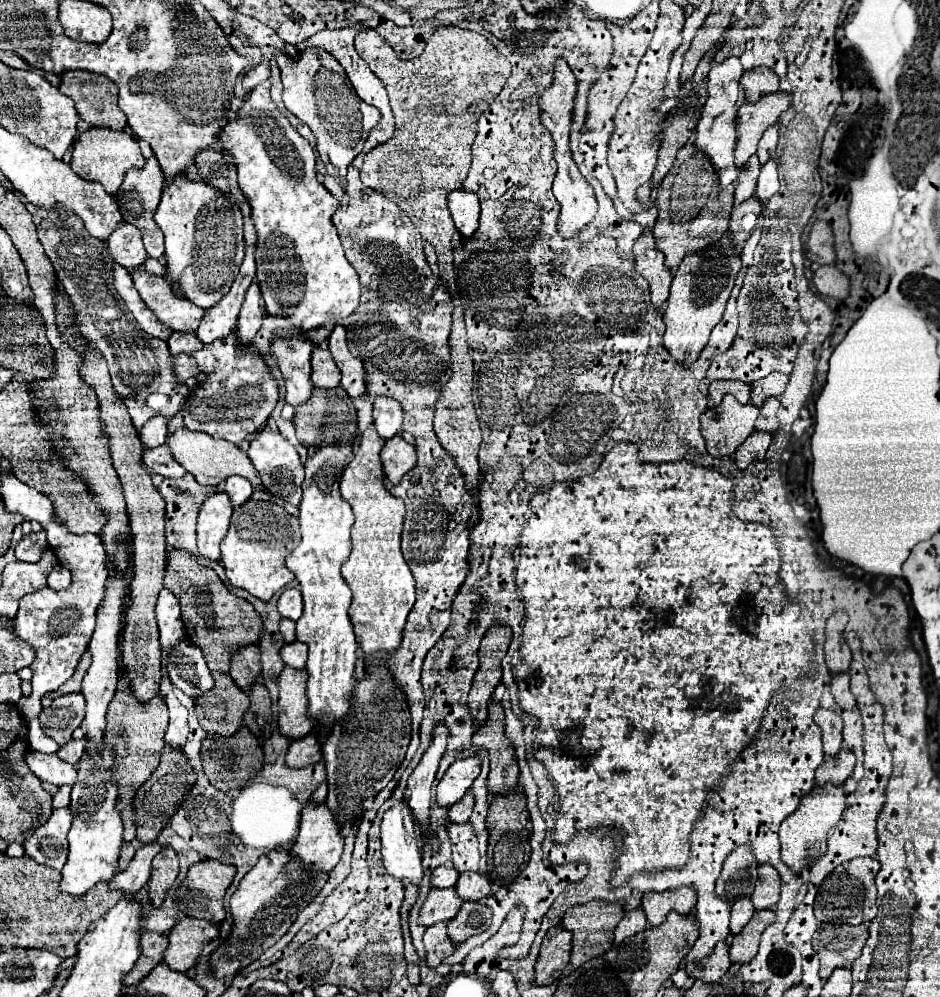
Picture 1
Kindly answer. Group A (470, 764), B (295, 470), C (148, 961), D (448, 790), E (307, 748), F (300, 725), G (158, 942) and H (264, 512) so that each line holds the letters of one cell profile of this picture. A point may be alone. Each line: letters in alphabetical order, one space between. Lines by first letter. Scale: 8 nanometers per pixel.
A D
B
C G
E
F
H

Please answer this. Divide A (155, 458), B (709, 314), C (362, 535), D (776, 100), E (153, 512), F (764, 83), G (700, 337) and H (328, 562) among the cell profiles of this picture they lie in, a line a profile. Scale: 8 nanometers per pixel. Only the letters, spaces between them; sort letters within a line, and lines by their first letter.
A
B G
C
D
E
F
H

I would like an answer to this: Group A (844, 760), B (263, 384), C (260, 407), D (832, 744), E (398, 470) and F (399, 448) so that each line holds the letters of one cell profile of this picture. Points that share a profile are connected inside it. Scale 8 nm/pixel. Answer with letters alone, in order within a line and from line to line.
A
B C
D
E F

